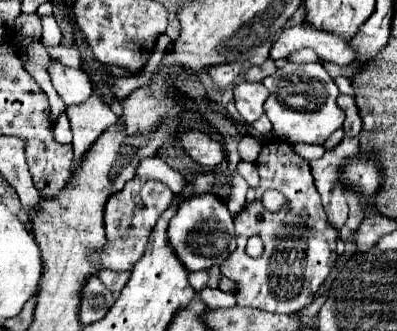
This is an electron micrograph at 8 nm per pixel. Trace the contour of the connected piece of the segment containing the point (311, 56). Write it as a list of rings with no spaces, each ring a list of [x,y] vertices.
[[[299,50],[299,52],[293,52],[287,60],[289,62],[295,62],[295,64],[301,64],[301,62],[317,62],[317,54],[313,50]]]

